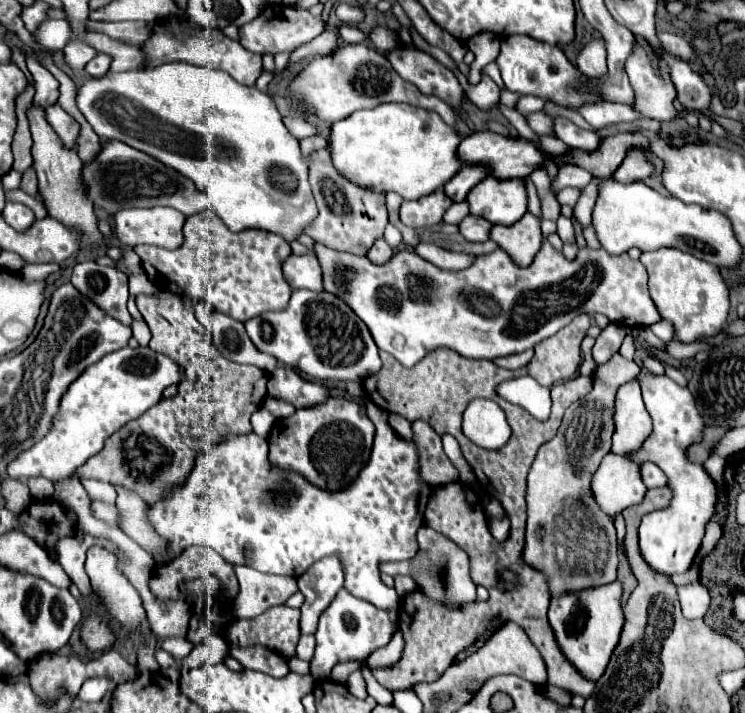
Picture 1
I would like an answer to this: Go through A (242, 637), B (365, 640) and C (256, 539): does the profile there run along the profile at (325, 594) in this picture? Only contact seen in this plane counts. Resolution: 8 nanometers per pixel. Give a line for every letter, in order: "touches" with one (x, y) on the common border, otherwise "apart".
A: touches (299, 621)
B: touches (325, 609)
C: touches (325, 557)

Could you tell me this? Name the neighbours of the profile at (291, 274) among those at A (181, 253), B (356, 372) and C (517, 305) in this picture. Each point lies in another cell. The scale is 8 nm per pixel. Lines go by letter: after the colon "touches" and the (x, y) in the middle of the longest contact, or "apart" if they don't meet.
A: touches (284, 275)
B: touches (309, 289)
C: touches (321, 269)

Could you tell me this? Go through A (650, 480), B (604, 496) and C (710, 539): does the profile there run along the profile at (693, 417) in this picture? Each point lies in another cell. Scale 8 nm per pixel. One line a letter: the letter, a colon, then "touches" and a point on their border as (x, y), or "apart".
A: touches (658, 467)
B: touches (632, 460)
C: touches (704, 531)

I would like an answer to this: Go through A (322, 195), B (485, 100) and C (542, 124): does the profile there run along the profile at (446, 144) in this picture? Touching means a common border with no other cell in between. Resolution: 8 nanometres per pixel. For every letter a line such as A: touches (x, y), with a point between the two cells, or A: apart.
A: touches (350, 180)
B: apart
C: apart

